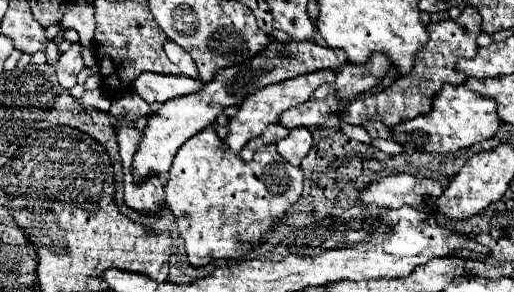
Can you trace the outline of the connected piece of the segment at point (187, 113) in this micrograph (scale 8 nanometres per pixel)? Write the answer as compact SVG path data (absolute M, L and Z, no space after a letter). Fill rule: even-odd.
M271 39L271 43L259 51L255 57L251 57L243 65L235 67L225 67L215 73L215 77L205 83L197 93L181 95L177 99L171 99L157 107L157 111L147 119L143 139L139 145L139 151L133 157L133 175L137 181L145 179L147 175L165 175L173 163L175 153L179 147L193 137L195 133L203 131L209 123L215 123L215 119L231 105L241 105L247 95L257 93L259 89L293 79L297 75L305 75L317 69L339 69L347 61L347 55L343 49L331 49L331 47L321 47L313 41L289 41L289 43L279 43Z

